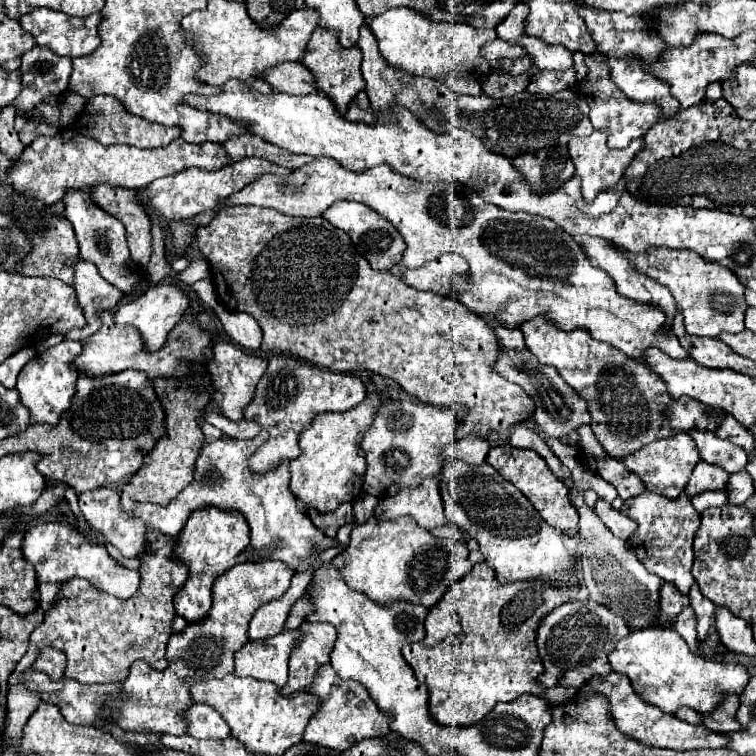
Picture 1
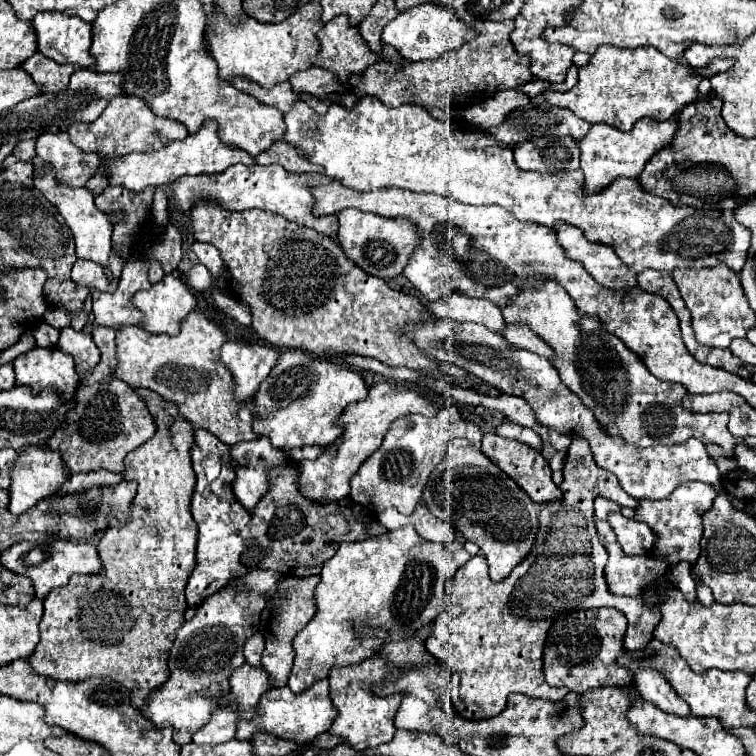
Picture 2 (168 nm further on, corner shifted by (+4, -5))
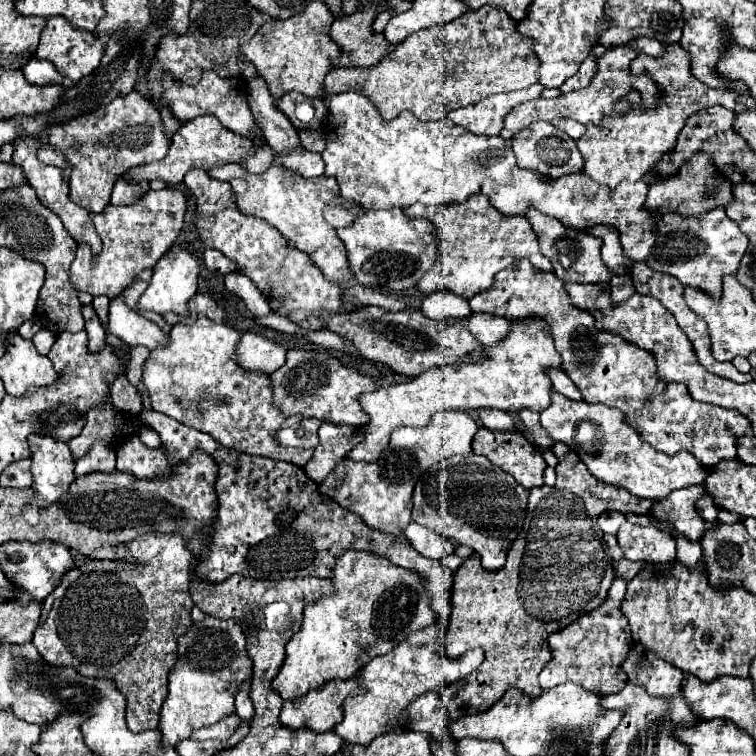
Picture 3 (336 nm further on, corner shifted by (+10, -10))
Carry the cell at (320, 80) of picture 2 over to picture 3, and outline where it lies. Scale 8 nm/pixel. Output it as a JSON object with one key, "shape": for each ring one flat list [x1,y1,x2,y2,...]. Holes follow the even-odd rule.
{"shape":[[480,7,476,11,464,13,460,19,450,23,452,35,448,27,428,27,398,43,392,53,388,53,378,65,368,69,332,69,324,79,324,91,328,97,344,91,354,91,372,101,382,119,392,121,402,111,414,113,420,121,438,121,444,119,450,111,472,105,480,99,486,99,494,93,508,93,516,89,526,89,538,81,540,59,532,51,532,39,518,33,518,21,514,21,506,11,498,7]]}

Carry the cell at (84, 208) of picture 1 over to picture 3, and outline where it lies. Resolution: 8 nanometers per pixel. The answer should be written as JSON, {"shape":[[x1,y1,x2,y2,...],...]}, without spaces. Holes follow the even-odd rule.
{"shape":[[40,137,16,139,16,143,12,143,12,145,14,145,12,161,22,167,22,171,26,173,26,179,28,179,28,183,32,185,32,189,36,191,40,203,42,203,44,207,48,207,50,211,54,211,54,213,60,217,60,221,64,223,66,231,68,231,76,241,86,241,86,243,92,247,92,251,98,253,98,251,102,249,102,241,100,241,100,237,98,237,98,233,96,233,96,229,94,229,94,225,92,225,92,219,90,219,88,211,84,211,80,205,76,205,76,203,68,197,68,183,64,181,64,171,60,171,60,167,46,165,46,163,38,161,36,151,40,149,40,143,42,143]]}

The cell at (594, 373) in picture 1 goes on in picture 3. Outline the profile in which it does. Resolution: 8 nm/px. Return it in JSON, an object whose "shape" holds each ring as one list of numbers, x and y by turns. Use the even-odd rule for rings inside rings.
{"shape":[[518,259,516,263,512,263,510,267,506,267,504,271,500,271,494,277,492,287,488,287,486,291,476,293,472,299,468,299,468,305,472,307,474,313,490,313,490,315,498,315,504,319,528,319,530,315,544,319,550,325,550,333,554,337,556,349,562,355,566,375,582,391,584,401,586,403,604,403,604,405,620,409,628,417,628,423,632,423,632,427,636,431,640,431,640,435,658,451,674,455,684,449,684,451,692,453,700,463,704,463,704,467,714,467,722,459,736,457,734,435,736,433,746,435,750,429,750,421,732,409,724,409,718,405,700,403,700,401,692,399,688,395,688,389,684,387,684,383,664,383,656,375,656,357,640,347,628,345,618,335,598,331,594,327,594,317,588,311,578,309,570,301,570,295,568,295,564,283,560,283,560,279,552,271,538,271,536,267,532,267,532,263,528,259]]}

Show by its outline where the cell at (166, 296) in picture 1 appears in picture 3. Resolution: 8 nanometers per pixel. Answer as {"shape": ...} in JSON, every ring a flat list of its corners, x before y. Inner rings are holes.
{"shape":[[174,247,170,249,154,267,154,275,148,283,148,289,140,297,138,307,156,311,160,315,174,311,178,315,186,315,188,311,188,301,190,297,196,295,196,285,198,285,198,275,200,275,200,263,196,259,196,251,192,247]]}

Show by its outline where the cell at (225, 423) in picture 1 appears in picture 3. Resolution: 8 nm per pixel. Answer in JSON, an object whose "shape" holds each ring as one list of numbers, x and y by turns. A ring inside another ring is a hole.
{"shape":[[200,315,194,325,174,325,170,337,170,345,152,351,144,363,142,381,150,391,154,411,208,433,224,447,240,453,288,461,298,467,308,463,312,451,284,447,276,441,276,431,286,415,272,403,270,375,246,371,238,365,234,351,240,343,240,333,236,329]]}

